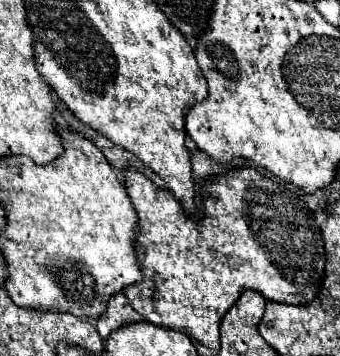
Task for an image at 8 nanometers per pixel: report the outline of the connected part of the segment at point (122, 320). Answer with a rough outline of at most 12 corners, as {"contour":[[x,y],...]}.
{"contour":[[124,293],[108,301],[98,319],[98,333],[108,339],[118,327],[144,321]]}

